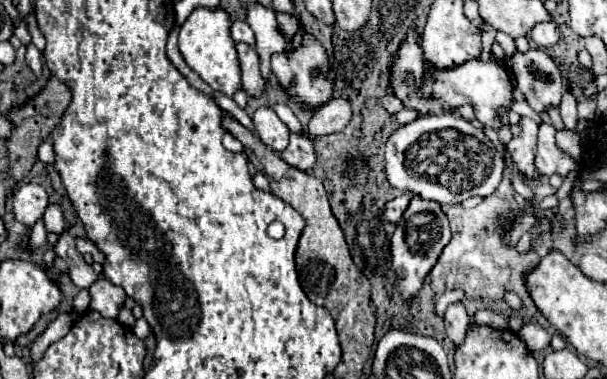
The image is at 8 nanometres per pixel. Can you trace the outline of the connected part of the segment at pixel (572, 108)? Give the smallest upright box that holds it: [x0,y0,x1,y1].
[559,91,577,129]

